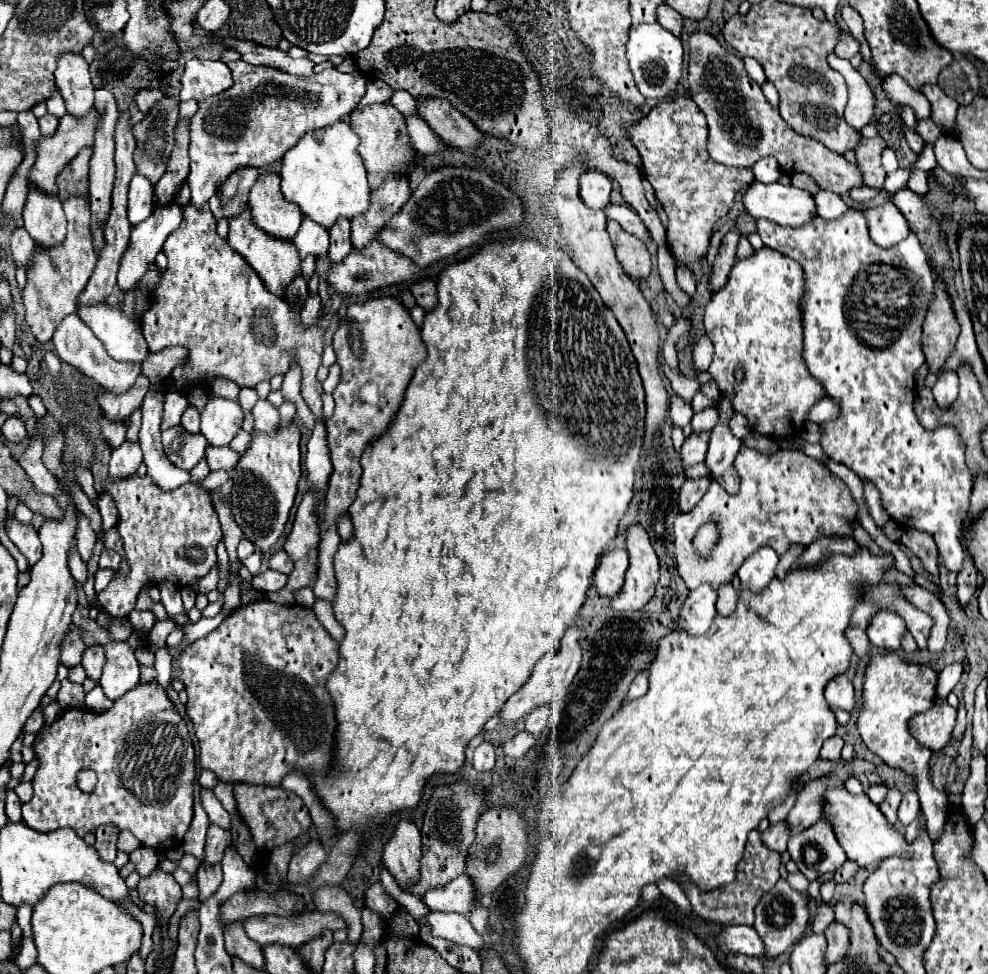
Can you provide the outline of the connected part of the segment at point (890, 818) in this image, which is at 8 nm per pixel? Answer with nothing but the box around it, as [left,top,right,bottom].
[879,790,901,826]

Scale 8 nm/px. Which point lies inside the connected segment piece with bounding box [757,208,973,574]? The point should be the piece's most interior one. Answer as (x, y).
(862, 308)

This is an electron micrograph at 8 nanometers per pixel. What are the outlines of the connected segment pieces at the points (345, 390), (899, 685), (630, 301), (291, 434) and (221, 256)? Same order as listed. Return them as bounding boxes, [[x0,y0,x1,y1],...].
[[313,298,425,600],[857,652,947,842],[553,162,667,458],[231,422,301,552],[139,202,323,422]]

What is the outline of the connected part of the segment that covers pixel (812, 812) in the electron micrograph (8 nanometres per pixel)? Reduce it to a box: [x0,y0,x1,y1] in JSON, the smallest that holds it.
[787,762,849,834]

